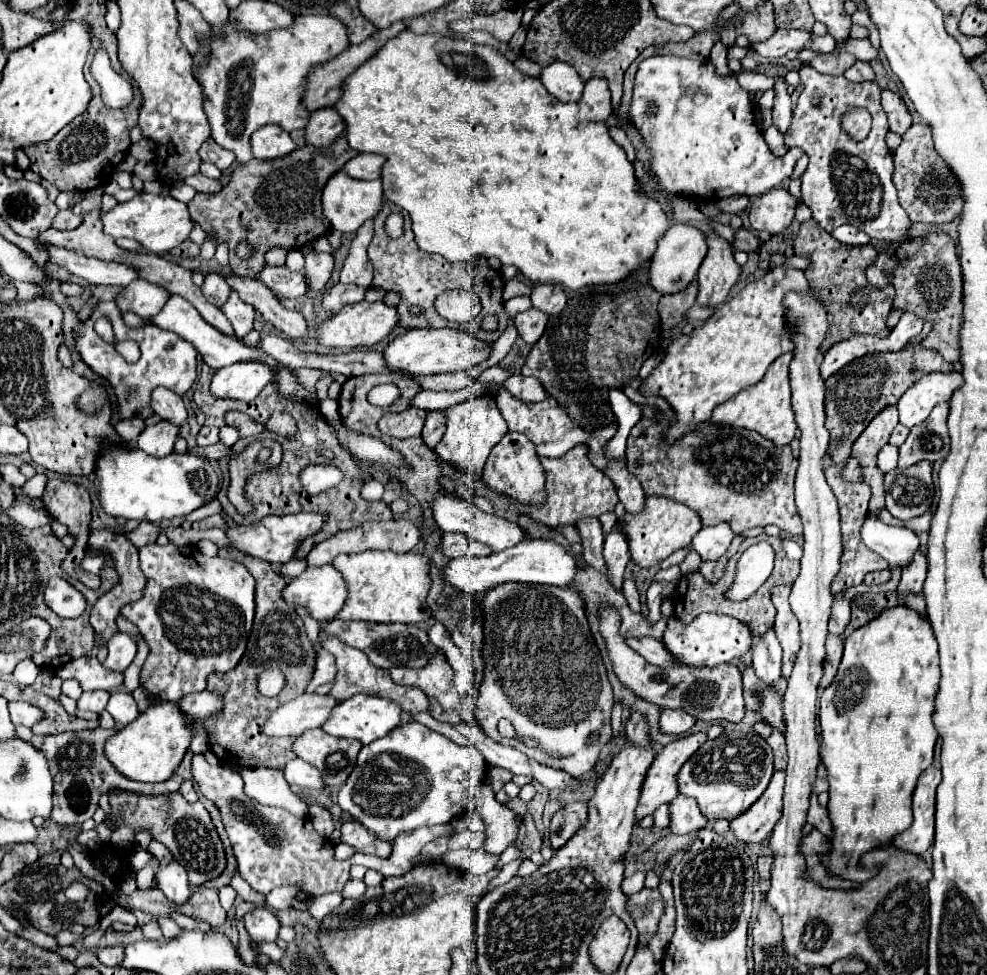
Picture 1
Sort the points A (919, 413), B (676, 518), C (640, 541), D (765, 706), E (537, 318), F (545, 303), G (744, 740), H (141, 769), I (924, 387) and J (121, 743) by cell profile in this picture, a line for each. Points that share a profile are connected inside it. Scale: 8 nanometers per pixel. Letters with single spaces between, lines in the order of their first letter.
A I
B C
D
E
F
G
H J

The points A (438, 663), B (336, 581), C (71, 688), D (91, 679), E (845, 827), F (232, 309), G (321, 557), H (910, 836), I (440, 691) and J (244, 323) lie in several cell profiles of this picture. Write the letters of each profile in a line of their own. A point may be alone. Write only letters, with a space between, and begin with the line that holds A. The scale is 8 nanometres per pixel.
A I
B
C
D
E
F J
G
H

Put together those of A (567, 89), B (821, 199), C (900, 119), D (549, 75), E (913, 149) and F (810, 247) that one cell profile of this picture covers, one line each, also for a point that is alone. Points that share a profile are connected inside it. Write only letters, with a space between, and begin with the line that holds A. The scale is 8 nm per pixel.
A D
B
C
E
F

